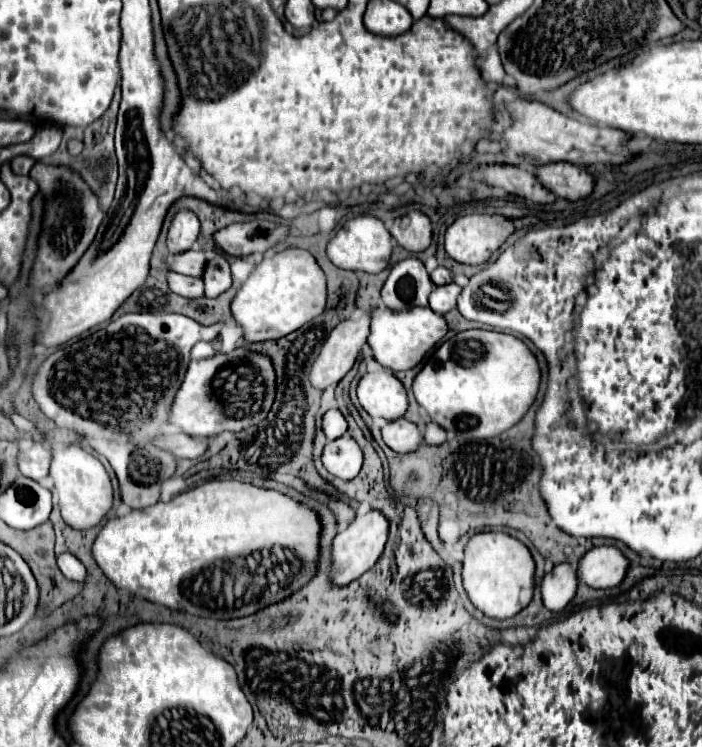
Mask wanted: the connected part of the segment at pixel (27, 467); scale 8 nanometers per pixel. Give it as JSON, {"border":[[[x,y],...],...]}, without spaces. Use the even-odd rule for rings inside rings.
{"border":[[[32,444],[20,450],[18,468],[22,476],[28,476],[32,480],[42,480],[44,476],[48,476],[50,460],[52,460],[52,454],[48,448],[44,448],[42,444]]]}

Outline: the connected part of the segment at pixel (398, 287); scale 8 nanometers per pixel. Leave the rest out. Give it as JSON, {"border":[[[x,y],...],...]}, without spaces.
{"border":[[[406,258],[392,268],[382,288],[382,300],[388,308],[396,312],[414,306],[426,308],[432,288],[434,284],[424,264],[418,258]]]}

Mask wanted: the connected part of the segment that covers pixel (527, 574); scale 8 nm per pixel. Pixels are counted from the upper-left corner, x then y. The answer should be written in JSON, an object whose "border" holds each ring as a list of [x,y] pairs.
{"border":[[[482,532],[476,534],[468,546],[462,560],[464,588],[472,604],[488,614],[490,618],[504,620],[526,608],[534,596],[534,558],[526,544],[506,532]]]}

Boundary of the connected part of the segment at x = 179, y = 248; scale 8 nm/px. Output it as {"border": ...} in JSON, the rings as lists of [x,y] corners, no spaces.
{"border":[[[178,212],[172,220],[172,226],[168,230],[168,250],[170,254],[180,254],[188,248],[192,248],[194,240],[198,238],[200,222],[194,212]]]}

